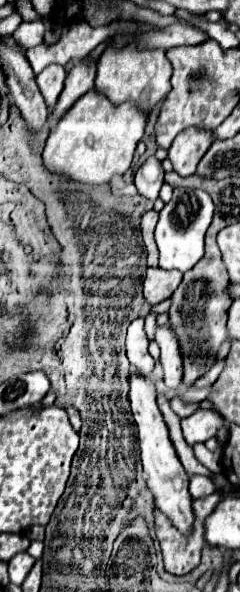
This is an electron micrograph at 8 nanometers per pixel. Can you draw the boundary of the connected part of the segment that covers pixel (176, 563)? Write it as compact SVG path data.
M212 492L210 496L204 496L204 498L198 498L192 502L192 512L194 512L194 524L192 524L192 532L188 536L184 534L178 534L178 530L174 528L174 524L156 508L154 510L154 532L156 532L156 538L160 542L160 554L162 554L162 560L164 560L164 570L168 574L174 574L174 576L184 576L188 574L190 570L194 570L198 564L200 564L202 548L204 548L204 520L210 512L214 512L216 504L220 502L220 498L224 498L222 492Z

